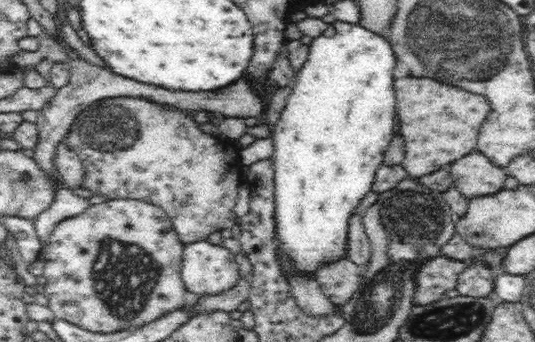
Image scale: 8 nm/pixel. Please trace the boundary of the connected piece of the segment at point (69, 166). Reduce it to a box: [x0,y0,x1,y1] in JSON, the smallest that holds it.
[54,140,84,189]

